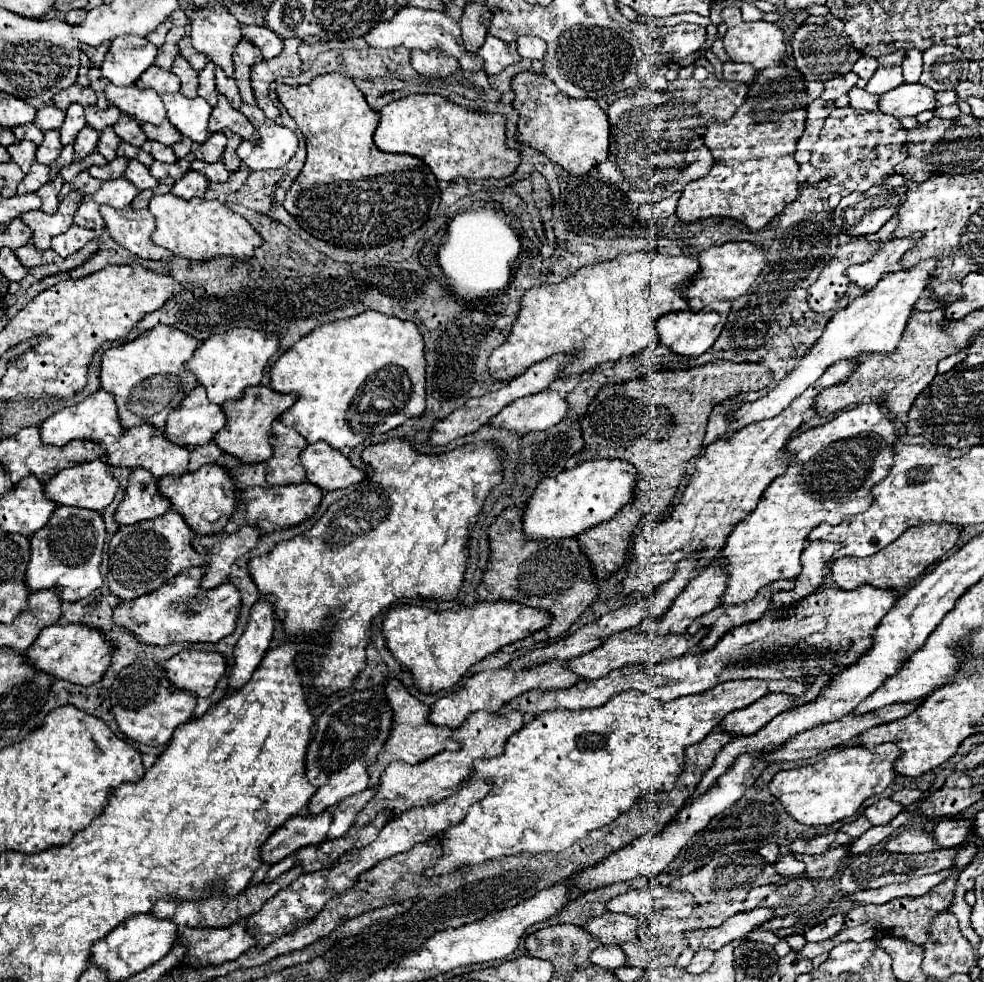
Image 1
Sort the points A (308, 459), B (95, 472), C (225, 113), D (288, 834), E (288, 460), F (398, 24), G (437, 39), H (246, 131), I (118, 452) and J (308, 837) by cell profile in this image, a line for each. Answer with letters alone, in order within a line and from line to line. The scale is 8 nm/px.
A
B
C H
D J
E
F G
I

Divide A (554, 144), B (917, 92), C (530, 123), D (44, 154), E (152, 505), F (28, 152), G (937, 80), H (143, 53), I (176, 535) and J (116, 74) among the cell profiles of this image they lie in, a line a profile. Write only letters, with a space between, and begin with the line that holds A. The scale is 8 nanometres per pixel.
A C
B
D
E
F
G
H J
I

